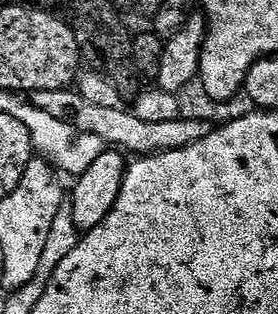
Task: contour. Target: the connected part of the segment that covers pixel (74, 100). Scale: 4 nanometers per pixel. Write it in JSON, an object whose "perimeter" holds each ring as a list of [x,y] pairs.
{"perimeter":[[[75,88],[37,91],[30,95],[29,102],[42,112],[55,116],[57,120],[74,125],[81,132],[94,134],[101,139],[104,147],[114,148],[131,156],[160,154],[177,148],[185,148],[189,144],[197,144],[197,140],[209,136],[213,129],[212,123],[202,122],[199,118],[188,118],[188,116],[153,124],[152,121],[139,119],[134,112],[127,108],[101,108],[98,104],[92,104],[91,101],[85,100],[85,96],[79,94],[78,89]]]}

